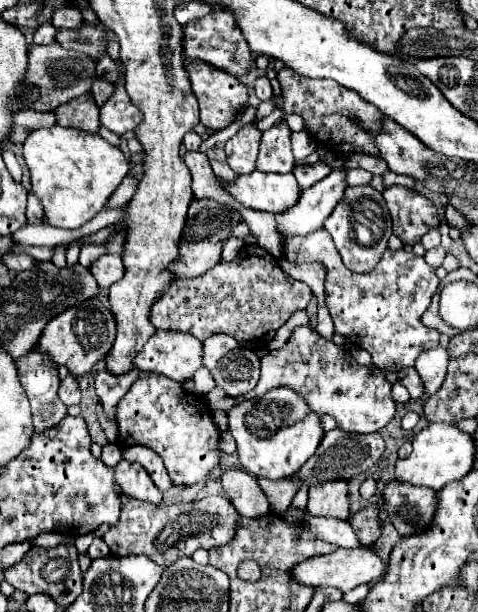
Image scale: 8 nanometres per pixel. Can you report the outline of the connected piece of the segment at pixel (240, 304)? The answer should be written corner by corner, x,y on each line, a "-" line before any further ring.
244,246
238,260
234,262
220,262
212,270
204,272
196,278
182,278
176,280
168,292
152,306
152,324
160,330
180,330
190,332
200,342
210,338
212,334
228,334
234,336
238,342
250,342
250,340
264,340
270,342
276,334
276,330
286,324
286,320
296,312
308,306
312,298
312,290
294,278
290,278
278,264
274,256
270,256
260,246

